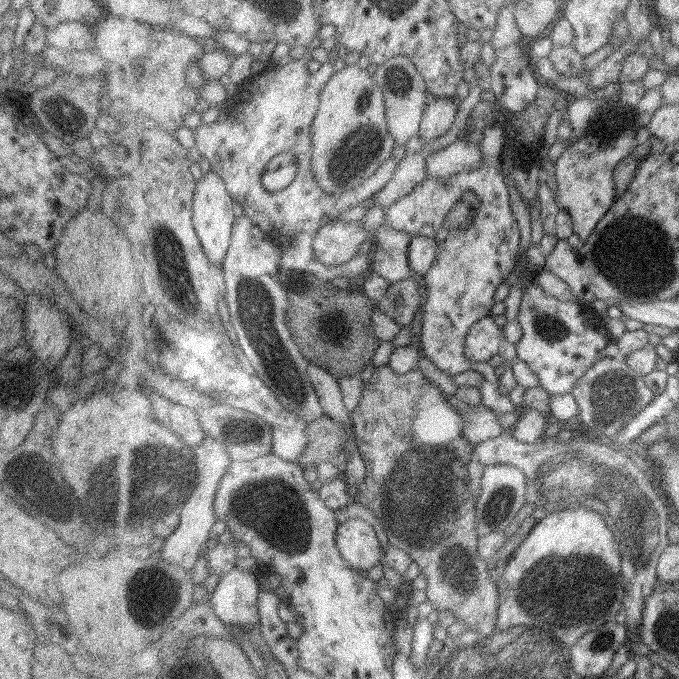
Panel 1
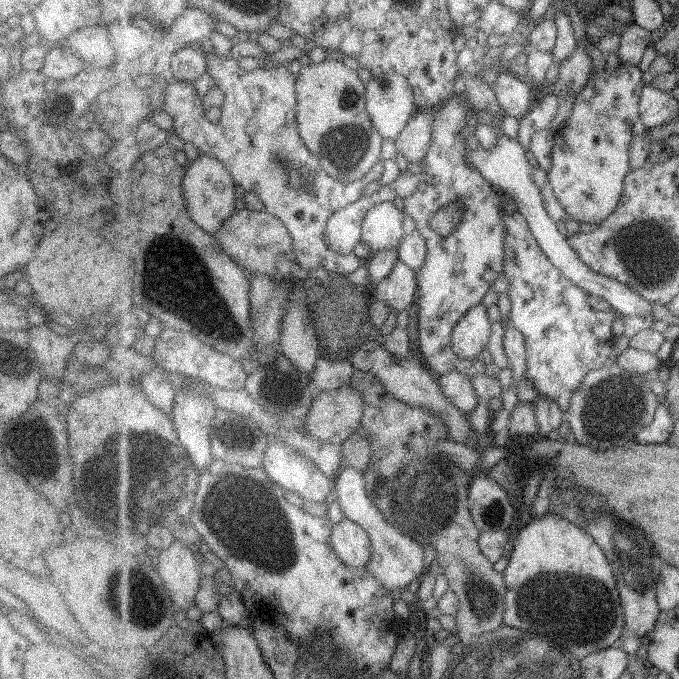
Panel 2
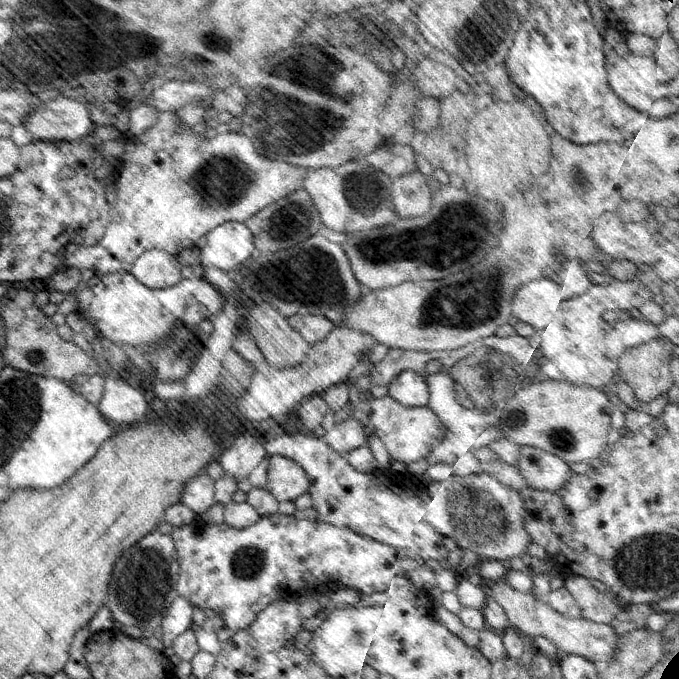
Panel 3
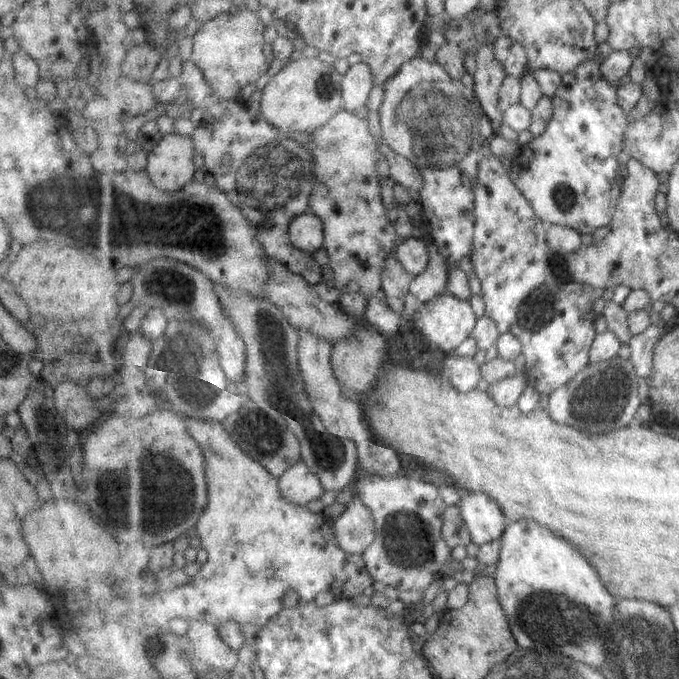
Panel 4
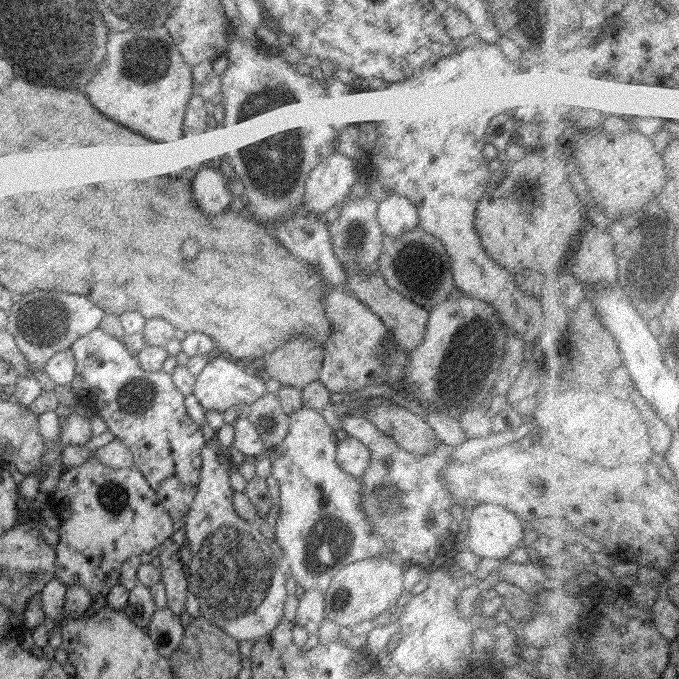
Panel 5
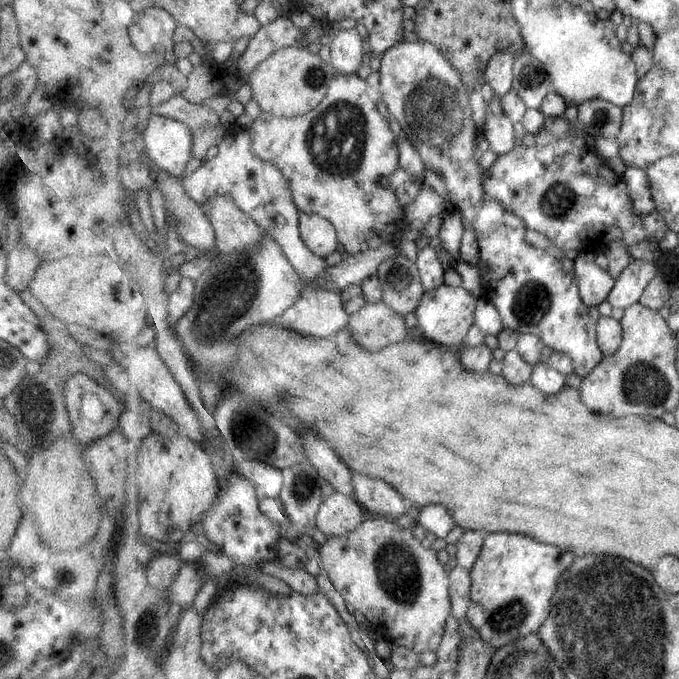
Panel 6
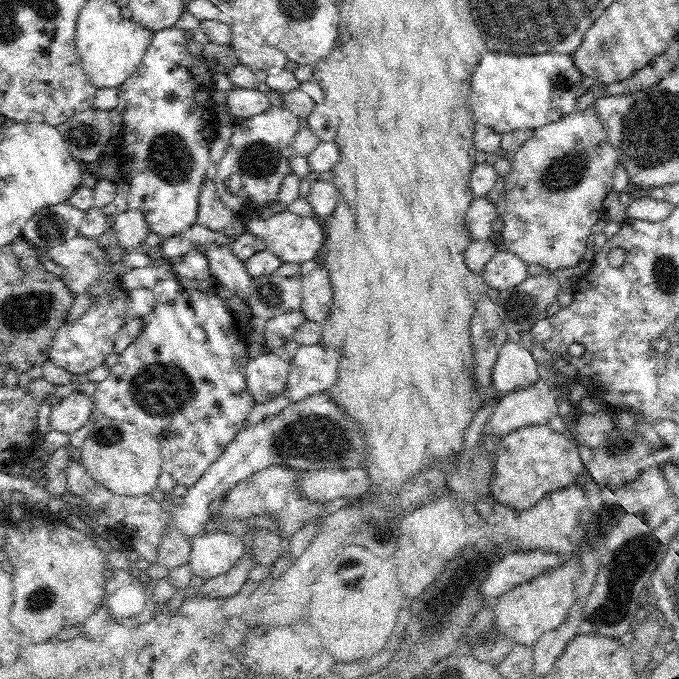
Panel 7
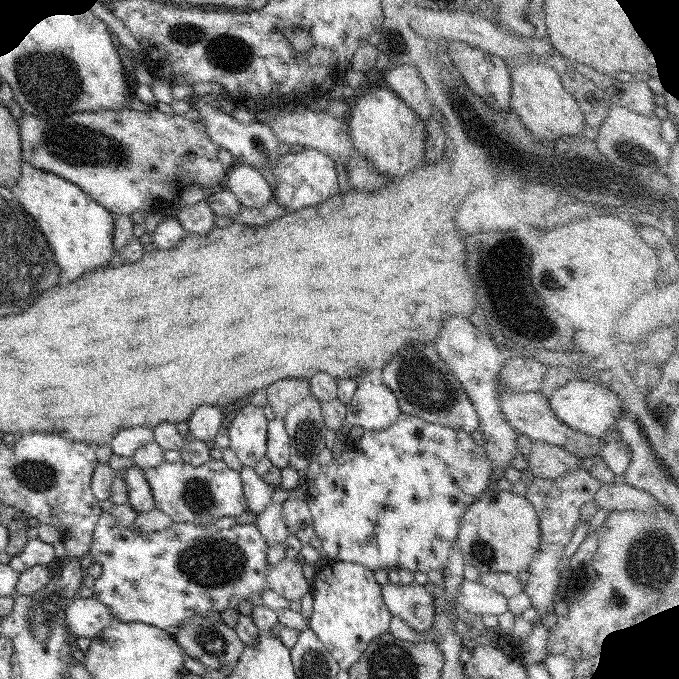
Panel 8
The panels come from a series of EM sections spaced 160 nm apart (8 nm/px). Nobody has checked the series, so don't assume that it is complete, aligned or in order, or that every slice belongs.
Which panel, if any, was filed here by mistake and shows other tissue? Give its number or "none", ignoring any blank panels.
none

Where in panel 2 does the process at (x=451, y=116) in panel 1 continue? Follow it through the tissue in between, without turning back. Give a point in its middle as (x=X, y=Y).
(x=414, y=144)

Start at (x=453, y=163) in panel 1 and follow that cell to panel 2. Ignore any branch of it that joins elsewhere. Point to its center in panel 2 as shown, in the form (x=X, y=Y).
(x=507, y=168)

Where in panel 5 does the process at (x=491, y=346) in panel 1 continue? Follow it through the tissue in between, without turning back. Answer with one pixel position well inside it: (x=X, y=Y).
(x=221, y=385)

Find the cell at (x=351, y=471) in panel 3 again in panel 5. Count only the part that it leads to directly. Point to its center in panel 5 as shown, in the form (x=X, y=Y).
(x=236, y=582)

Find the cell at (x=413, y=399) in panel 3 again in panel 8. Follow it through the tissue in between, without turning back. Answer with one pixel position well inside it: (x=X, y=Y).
(x=372, y=406)

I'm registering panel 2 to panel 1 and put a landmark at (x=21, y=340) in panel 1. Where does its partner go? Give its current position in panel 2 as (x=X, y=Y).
(x=4, y=333)

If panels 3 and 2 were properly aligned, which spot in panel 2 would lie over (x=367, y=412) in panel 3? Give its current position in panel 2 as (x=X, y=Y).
(x=373, y=272)

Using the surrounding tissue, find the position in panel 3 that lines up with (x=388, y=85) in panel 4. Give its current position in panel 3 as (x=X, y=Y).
(x=540, y=495)

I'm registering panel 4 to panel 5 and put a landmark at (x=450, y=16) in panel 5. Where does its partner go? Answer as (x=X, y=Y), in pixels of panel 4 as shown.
(x=244, y=657)

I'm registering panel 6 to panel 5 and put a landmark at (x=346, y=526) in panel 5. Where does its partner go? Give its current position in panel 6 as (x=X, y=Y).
(x=315, y=155)

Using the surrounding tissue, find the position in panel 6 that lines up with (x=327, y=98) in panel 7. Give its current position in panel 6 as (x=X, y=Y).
(x=555, y=393)

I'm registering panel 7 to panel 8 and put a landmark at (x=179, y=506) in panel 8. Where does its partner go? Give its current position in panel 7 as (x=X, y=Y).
(x=246, y=137)

